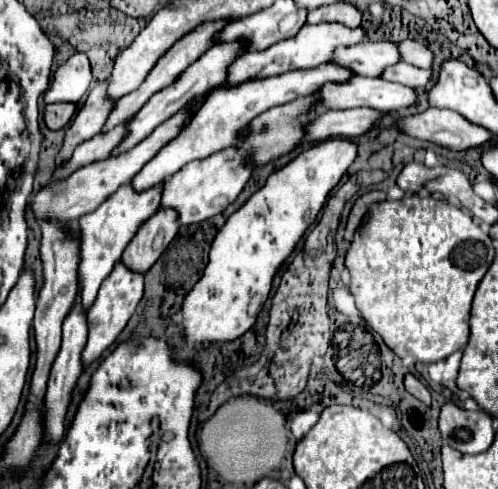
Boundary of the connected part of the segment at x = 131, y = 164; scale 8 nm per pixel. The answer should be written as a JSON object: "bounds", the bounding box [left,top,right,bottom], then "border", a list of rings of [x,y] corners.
{"bounds":[32,93,208,221],"border":[[[208,93],[202,95],[202,99],[192,99],[188,101],[188,105],[184,105],[184,109],[176,111],[176,115],[168,117],[168,121],[160,123],[156,127],[156,131],[152,131],[144,141],[140,141],[140,145],[136,145],[132,151],[128,149],[128,153],[120,153],[120,157],[110,157],[104,161],[96,161],[90,165],[84,165],[80,169],[76,169],[70,177],[66,177],[64,181],[58,183],[48,183],[40,193],[34,195],[32,199],[32,207],[38,219],[44,217],[52,217],[58,221],[78,221],[80,215],[86,215],[90,211],[94,211],[102,201],[106,201],[122,183],[130,181],[136,175],[136,169],[140,169],[140,165],[144,165],[144,161],[150,161],[156,155],[156,149],[160,149],[160,145],[166,145],[168,141],[172,141],[172,137],[176,137],[176,133],[180,133],[180,129],[184,125],[188,125],[188,121],[194,117],[198,103],[206,101]]]}

